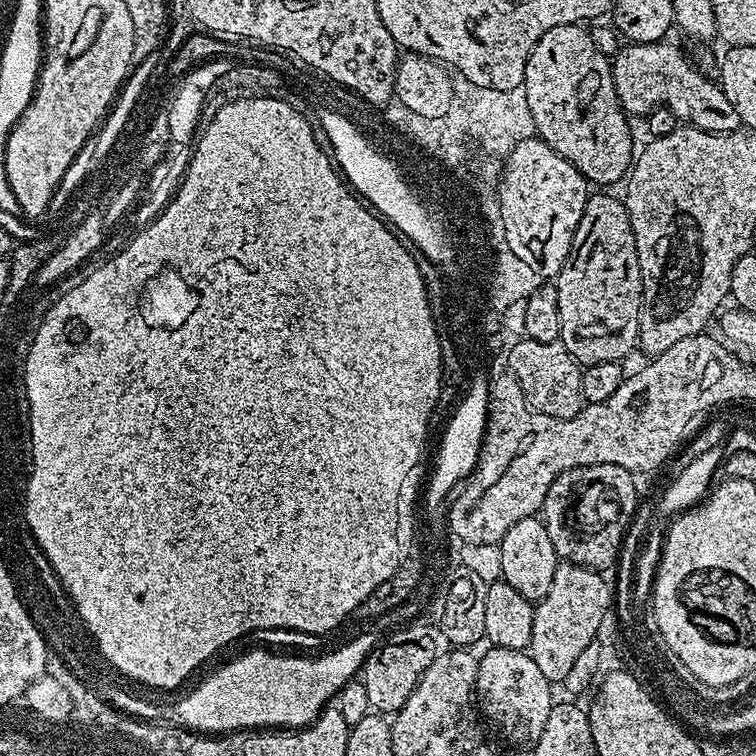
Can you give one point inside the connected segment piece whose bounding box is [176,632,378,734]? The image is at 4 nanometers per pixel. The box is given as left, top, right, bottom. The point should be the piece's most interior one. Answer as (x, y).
(251, 692)

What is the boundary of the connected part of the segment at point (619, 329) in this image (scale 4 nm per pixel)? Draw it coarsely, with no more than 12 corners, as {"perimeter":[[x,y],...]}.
{"perimeter":[[589,195],[554,283],[580,365],[638,348],[642,278],[619,195]]}

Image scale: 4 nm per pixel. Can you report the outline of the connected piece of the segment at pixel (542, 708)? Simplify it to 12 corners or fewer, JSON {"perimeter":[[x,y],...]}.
{"perimeter":[[523,649],[477,659],[481,713],[508,741],[533,745],[552,682]]}

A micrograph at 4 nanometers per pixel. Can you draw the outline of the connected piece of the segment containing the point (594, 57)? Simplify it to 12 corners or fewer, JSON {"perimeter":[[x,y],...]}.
{"perimeter":[[587,27],[538,38],[527,119],[593,185],[634,163],[609,57]]}

